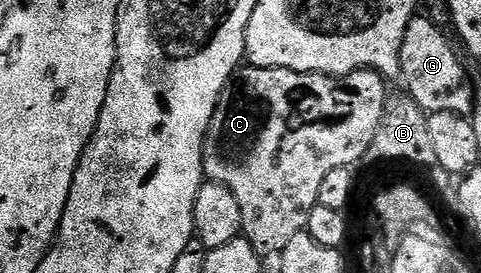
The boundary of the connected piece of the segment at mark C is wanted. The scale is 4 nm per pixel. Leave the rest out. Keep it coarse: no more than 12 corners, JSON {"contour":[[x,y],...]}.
{"contour":[[239,67],[202,147],[263,257],[367,159],[387,81]]}

